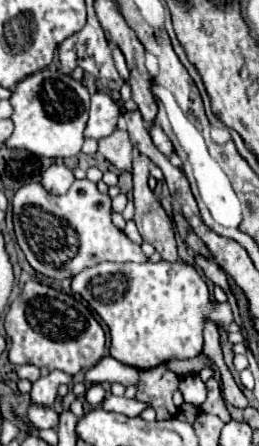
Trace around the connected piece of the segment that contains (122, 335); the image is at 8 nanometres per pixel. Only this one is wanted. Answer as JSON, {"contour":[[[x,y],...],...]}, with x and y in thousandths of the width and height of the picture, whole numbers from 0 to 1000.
{"contour":[[[556,585],[556,590],[378,590],[363,599],[324,603],[317,612],[286,617],[278,648],[309,657],[347,688],[402,715],[402,724],[425,733],[425,796],[456,805],[463,814],[533,823],[533,827],[579,827],[633,809],[664,805],[741,805],[780,787],[780,742],[795,720],[826,720],[865,747],[880,747],[880,729],[903,724],[896,693],[880,679],[834,679],[811,670],[811,652],[764,603],[710,585],[633,585],[610,590]]]}

